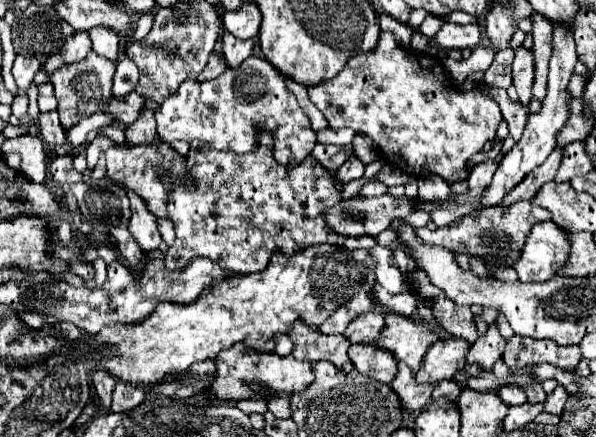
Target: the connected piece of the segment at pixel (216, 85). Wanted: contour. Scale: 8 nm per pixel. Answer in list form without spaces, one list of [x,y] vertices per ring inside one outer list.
[[[248,57],[244,65],[240,65],[238,69],[226,69],[220,77],[210,81],[186,79],[180,85],[178,93],[168,97],[156,109],[156,121],[158,121],[158,135],[166,143],[172,143],[176,139],[182,141],[198,139],[210,143],[214,149],[234,149],[236,153],[248,153],[250,149],[254,149],[258,129],[266,127],[274,133],[274,159],[286,167],[294,167],[300,161],[304,161],[304,157],[310,155],[316,145],[316,133],[312,131],[310,121],[302,113],[298,101],[294,101],[292,93],[286,93],[286,85],[282,85],[282,75],[262,57]]]

